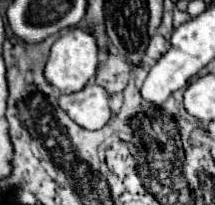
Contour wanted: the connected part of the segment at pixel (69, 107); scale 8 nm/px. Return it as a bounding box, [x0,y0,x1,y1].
[59,82,111,130]

